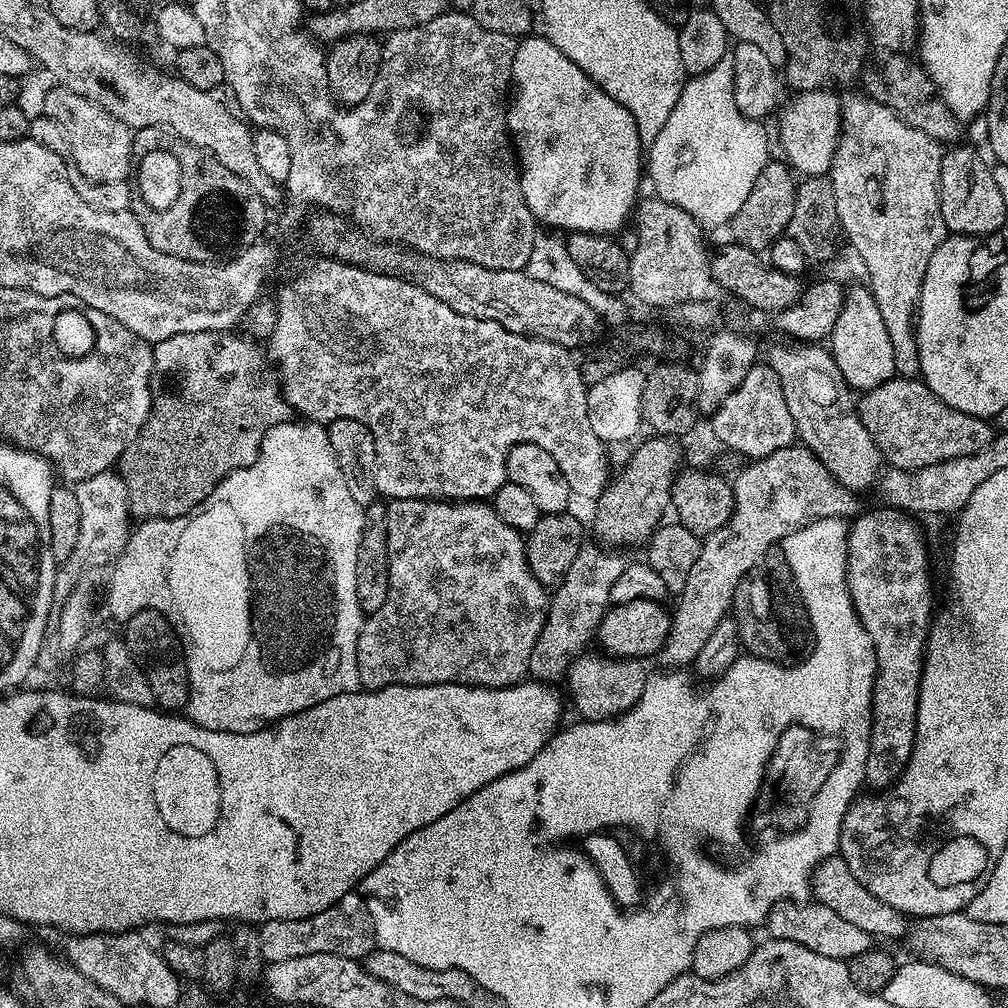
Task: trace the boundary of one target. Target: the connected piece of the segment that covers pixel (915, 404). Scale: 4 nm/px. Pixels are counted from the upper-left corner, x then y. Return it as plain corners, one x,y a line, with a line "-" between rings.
895,375
882,386
873,388
870,427
881,457
891,467
913,472
943,460
978,454
989,448
994,431
987,419
962,414
946,406
924,385
923,379

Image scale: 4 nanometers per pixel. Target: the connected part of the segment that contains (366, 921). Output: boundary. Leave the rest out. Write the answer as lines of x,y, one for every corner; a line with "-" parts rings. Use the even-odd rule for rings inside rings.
359,891
347,892
334,906
322,910
322,914
314,914
310,918
297,920
267,920
259,925
260,941
262,942
262,958
268,964
286,962
286,958
306,958
306,954
338,954
351,960
359,961
371,954
376,948
374,934
374,918
370,918
370,910
366,906
363,895

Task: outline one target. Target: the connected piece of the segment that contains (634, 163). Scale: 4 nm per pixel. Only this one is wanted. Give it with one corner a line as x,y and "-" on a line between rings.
529,34
517,43
516,53
514,54
514,66
512,67
514,95
511,97
508,105
508,130
511,143
514,145
514,155
519,163
522,194
526,200
526,205
529,206
541,225
549,224
552,227
549,229
552,230
564,228
563,231
565,233
616,234
616,231
627,220
629,223
630,217
633,215
634,209
638,204
638,197
641,195
641,193
639,194
640,172
642,176
646,168
646,152
640,143
636,120
630,114
630,110
626,110
626,106
614,102
614,98
610,98
610,94
606,94
606,90
602,90
597,86
577,64
570,62
570,58
566,58
566,54
562,54
562,50
558,50
558,46
554,46
554,42
550,42
547,35
536,35

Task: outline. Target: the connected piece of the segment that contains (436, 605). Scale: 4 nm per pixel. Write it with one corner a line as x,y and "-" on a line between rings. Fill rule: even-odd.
406,498
405,500
391,501
388,504
388,597
386,602
382,602
380,609
371,613
365,619
364,625
360,627
358,646
356,647
356,661
358,662
358,674
360,675
361,685
365,689
375,690
388,688
391,684
471,684
473,688
509,688
511,684
521,683
529,675
528,663
530,662
530,654
534,650
534,642
538,642
538,634
542,634
542,626
548,617
548,606
550,603
549,593
540,585
538,578
534,578
534,574
530,570
528,559
524,553
525,547
526,540
522,533
514,530
514,526
506,526
506,522
502,522
502,518
498,518
498,514
492,509
491,503
478,500
445,502
440,498
421,498
418,500

